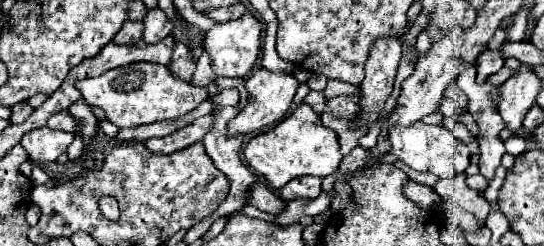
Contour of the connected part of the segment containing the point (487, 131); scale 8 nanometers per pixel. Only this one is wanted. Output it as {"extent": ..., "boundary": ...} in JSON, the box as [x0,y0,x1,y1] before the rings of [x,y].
{"extent":[455,65,507,181],"boundary":[[[463,65],[463,71],[455,79],[455,83],[469,97],[467,111],[473,115],[473,119],[479,127],[479,149],[481,149],[479,173],[487,181],[491,181],[495,175],[495,169],[499,167],[501,157],[505,153],[503,141],[499,139],[499,133],[503,129],[507,129],[507,123],[495,111],[495,101],[489,97],[495,87],[491,83],[477,85],[475,77],[477,77],[475,65]]]}

